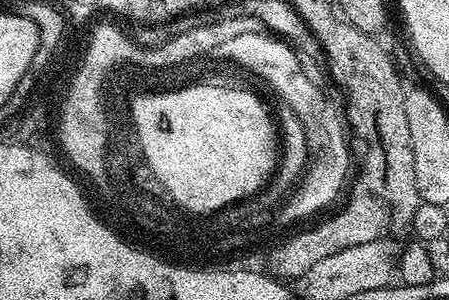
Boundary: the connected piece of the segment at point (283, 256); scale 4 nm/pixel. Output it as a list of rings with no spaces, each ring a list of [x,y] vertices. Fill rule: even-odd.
[[[362,193],[358,199],[353,199],[345,208],[342,209],[338,215],[333,215],[330,219],[325,219],[318,222],[311,229],[309,235],[300,235],[300,238],[293,239],[286,246],[281,246],[280,251],[276,251],[273,259],[270,261],[268,267],[268,274],[272,275],[274,279],[282,281],[295,281],[303,273],[307,273],[307,269],[311,269],[311,265],[315,265],[315,261],[323,261],[323,257],[329,257],[331,253],[335,253],[339,249],[344,247],[350,247],[351,245],[367,245],[371,241],[382,238],[386,233],[385,230],[390,230],[391,227],[391,216],[381,200],[375,198],[373,195],[368,193]]]

